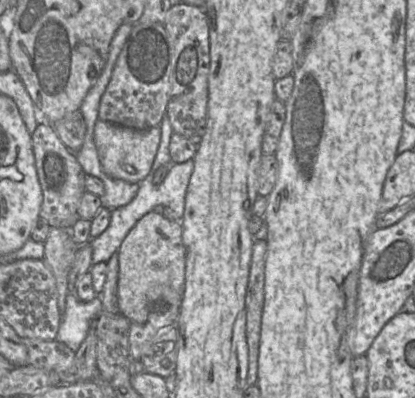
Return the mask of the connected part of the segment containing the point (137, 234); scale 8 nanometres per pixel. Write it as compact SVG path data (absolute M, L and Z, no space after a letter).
M155 211L140 218L128 232L118 249L118 308L130 322L143 324L155 302L165 302L171 308L180 309L185 289L186 250L182 241L182 226L179 221L170 221Z

